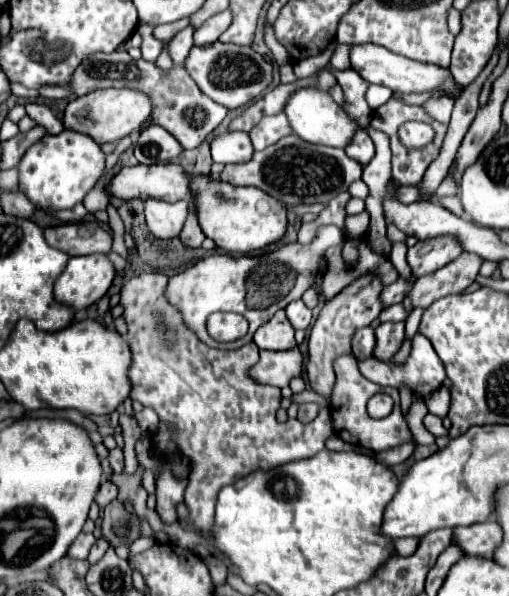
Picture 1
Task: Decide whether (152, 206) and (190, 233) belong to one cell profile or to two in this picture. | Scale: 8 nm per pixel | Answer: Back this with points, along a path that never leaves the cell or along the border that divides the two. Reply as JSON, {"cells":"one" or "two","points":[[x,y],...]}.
{"cells":"two","points":[[179,237],[180,232],[184,227],[184,222],[187,218],[190,202]]}

